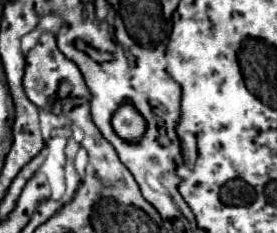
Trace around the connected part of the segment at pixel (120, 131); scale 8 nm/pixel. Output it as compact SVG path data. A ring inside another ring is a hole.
M121 105L115 111L111 123L117 135L127 141L137 141L145 133L145 119L141 119L133 105Z

